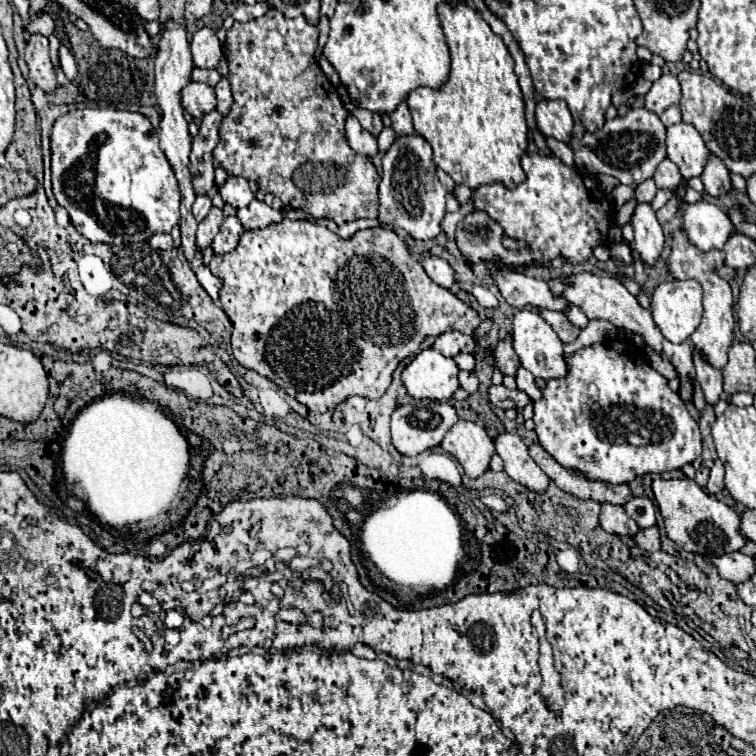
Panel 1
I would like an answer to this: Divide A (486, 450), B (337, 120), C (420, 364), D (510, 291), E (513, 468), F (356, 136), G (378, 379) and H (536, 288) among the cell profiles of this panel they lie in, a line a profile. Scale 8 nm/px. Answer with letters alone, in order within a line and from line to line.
A
B
C
D H
E
F
G

